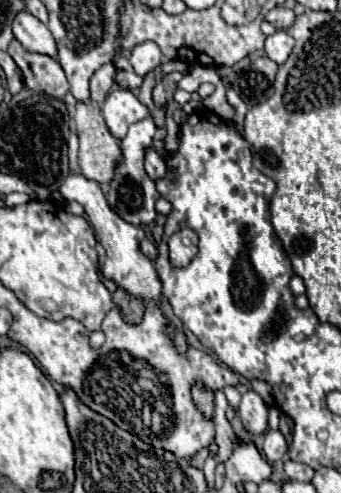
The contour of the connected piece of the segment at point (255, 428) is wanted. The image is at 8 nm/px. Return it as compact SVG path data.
M247 390L241 398L241 406L239 406L239 418L243 420L245 430L249 430L251 434L265 434L269 430L267 424L267 416L269 416L269 408L263 402L263 398L253 392Z

